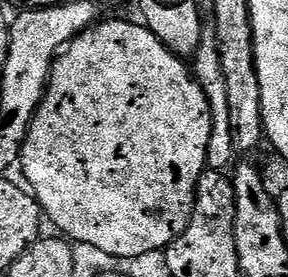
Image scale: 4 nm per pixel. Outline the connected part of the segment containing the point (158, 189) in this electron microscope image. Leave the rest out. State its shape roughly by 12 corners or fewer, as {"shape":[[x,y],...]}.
{"shape":[[142,23],[55,58],[21,169],[68,241],[187,229],[210,104]]}

